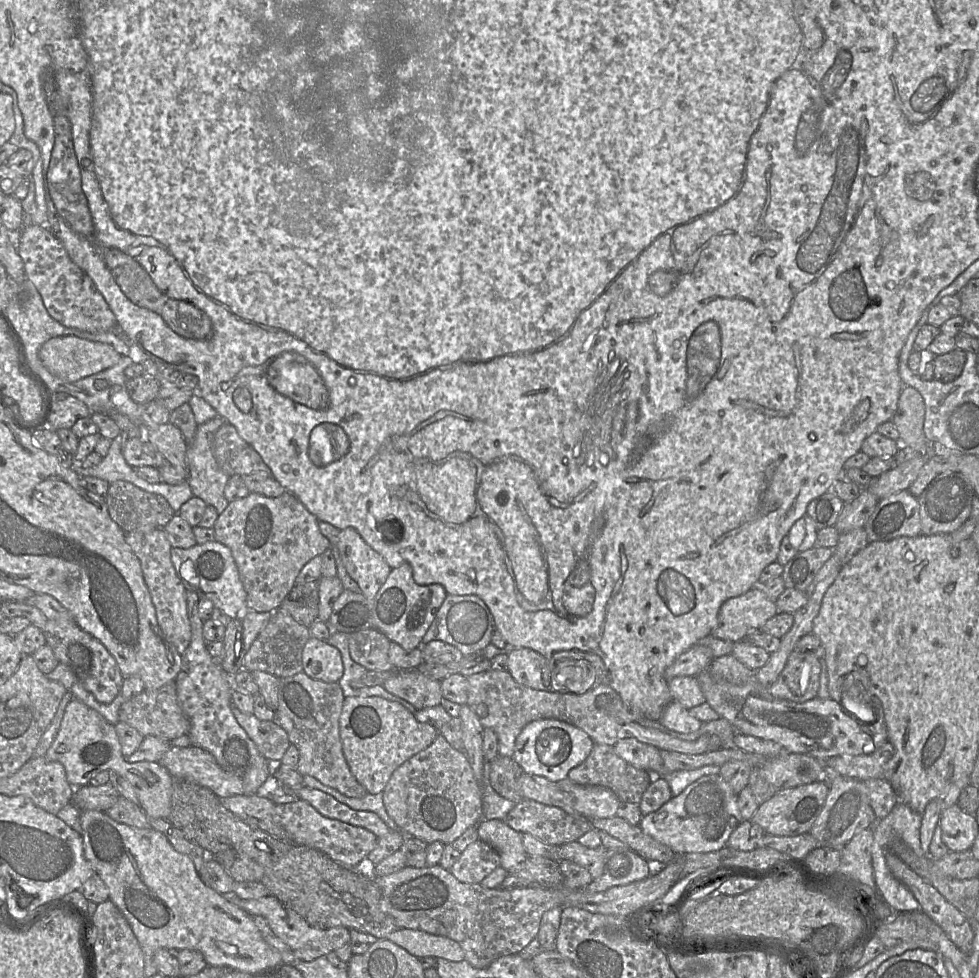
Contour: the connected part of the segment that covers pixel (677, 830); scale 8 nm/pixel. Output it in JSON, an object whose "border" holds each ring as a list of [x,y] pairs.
{"border":[[[713,774],[699,778],[657,811],[643,816],[639,827],[645,834],[668,846],[676,855],[683,855],[722,849],[741,822],[738,795],[720,774]]]}

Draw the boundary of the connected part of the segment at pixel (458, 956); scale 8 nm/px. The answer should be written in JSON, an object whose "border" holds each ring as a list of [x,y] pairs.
{"border":[[[399,928],[392,932],[387,939],[418,958],[428,956],[444,958],[452,962],[465,960],[465,953],[461,946],[445,936],[434,935],[421,930]]]}

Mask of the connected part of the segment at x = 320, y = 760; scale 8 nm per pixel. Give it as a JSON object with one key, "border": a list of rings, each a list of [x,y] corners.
{"border":[[[303,671],[279,679],[275,722],[287,733],[299,752],[296,766],[302,776],[309,775],[350,798],[362,798],[368,792],[352,775],[345,760],[339,733],[339,719],[345,696],[338,682],[315,680]]]}

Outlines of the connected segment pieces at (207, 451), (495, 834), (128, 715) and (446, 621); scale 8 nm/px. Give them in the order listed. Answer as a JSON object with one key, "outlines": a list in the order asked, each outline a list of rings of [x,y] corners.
{"outlines":[[[[220,416],[205,423],[199,424],[195,436],[187,447],[187,481],[193,496],[199,497],[207,505],[216,508],[222,513],[229,501],[225,498],[224,488],[230,476],[218,466],[212,451],[212,442],[215,432],[228,423]]],[[[481,820],[477,825],[478,837],[492,846],[500,856],[500,867],[514,870],[528,855],[522,842],[522,834],[513,830],[503,820]]],[[[175,681],[155,689],[144,689],[125,701],[119,708],[119,722],[124,722],[145,736],[156,736],[168,741],[188,734],[190,723],[183,713],[177,698]]],[[[447,594],[434,620],[422,638],[422,644],[440,640],[457,647],[464,657],[480,653],[491,643],[494,630],[492,615],[482,598],[477,595]]]]}

